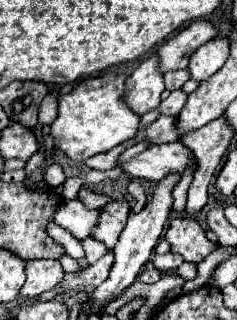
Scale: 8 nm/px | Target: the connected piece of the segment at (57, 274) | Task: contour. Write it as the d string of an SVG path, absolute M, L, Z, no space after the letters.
M28 260L26 262L26 282L20 290L22 298L36 300L46 290L52 290L62 282L64 270L58 260Z

